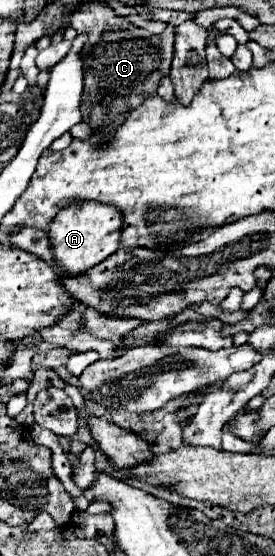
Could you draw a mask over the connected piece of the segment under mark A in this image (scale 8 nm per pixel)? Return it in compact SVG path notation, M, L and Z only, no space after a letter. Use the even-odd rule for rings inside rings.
M70 204L58 212L48 228L50 248L54 254L56 266L66 276L78 276L92 266L106 260L112 252L118 250L118 232L122 228L122 218L118 216L118 208L110 208L104 204Z

